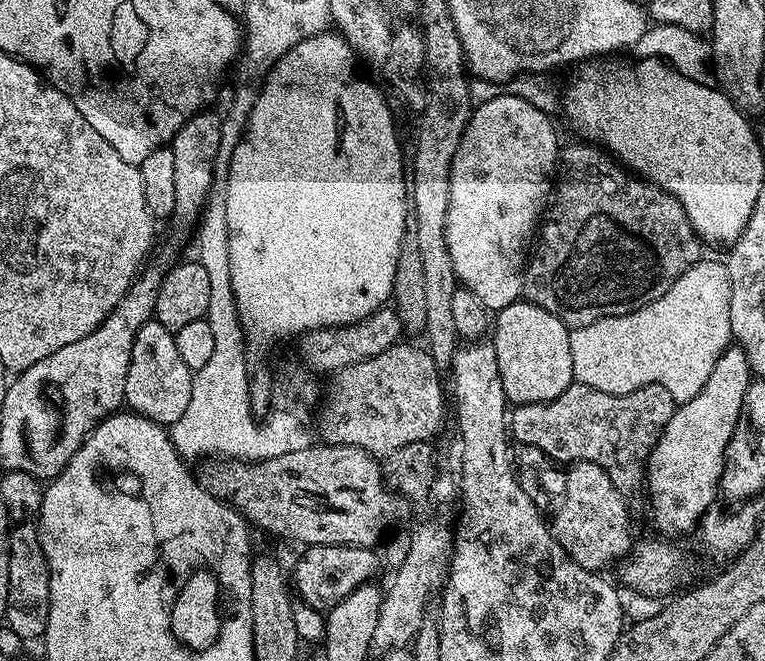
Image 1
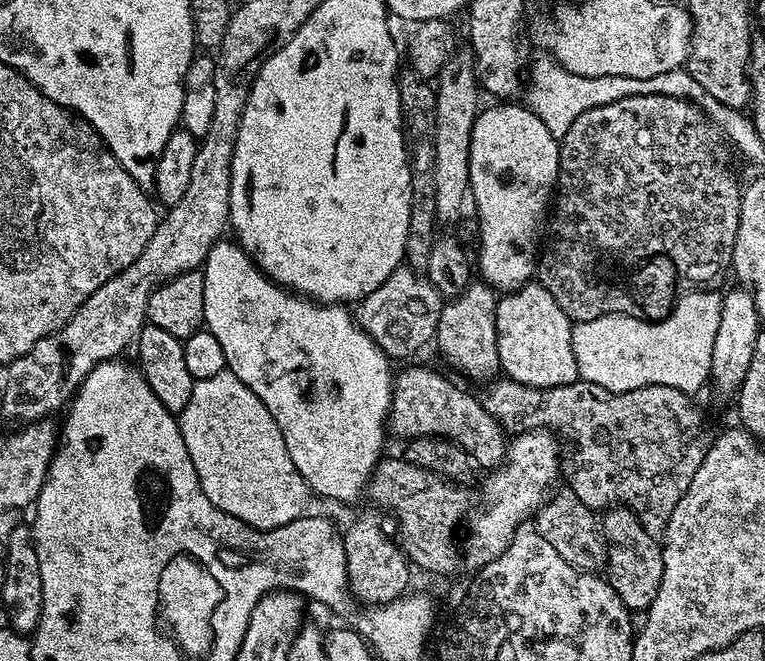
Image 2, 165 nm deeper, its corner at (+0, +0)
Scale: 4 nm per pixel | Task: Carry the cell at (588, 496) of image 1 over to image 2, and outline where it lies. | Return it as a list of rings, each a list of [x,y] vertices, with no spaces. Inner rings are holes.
[[[612,506],[604,516],[604,540],[608,543],[608,573],[606,579],[618,598],[630,610],[646,610],[652,605],[662,574],[662,548],[657,537],[646,534],[638,518],[628,508]]]

